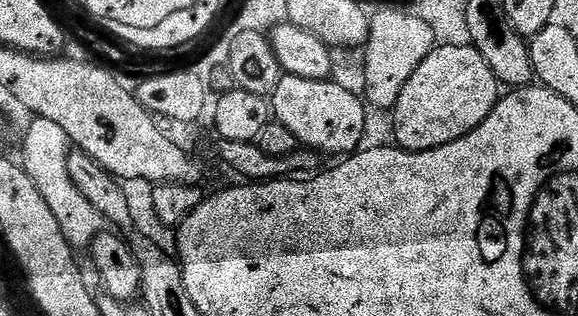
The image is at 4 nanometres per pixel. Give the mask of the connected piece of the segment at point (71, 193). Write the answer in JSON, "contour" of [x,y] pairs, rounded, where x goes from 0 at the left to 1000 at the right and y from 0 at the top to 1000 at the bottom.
{"contour":[[[62,370],[48,415],[38,430],[42,494],[35,500],[36,528],[52,554],[54,573],[66,589],[66,608],[80,636],[80,652],[92,668],[107,741],[126,785],[154,782],[163,753],[185,718],[180,680],[163,661],[149,620],[128,585],[119,544],[119,487],[125,453],[114,411],[83,373]]]}

